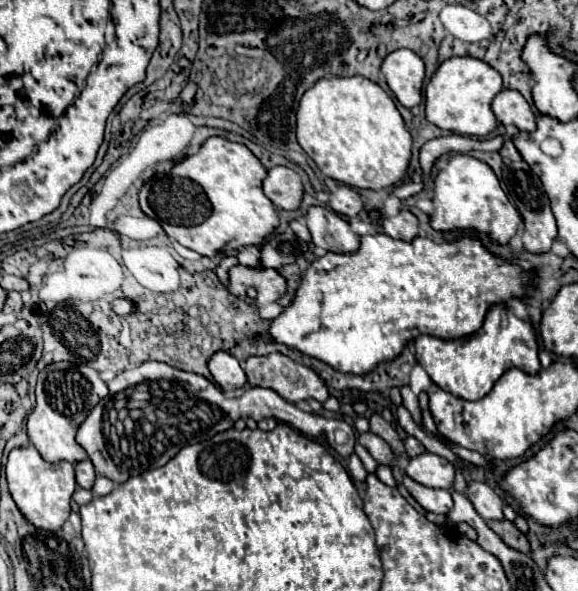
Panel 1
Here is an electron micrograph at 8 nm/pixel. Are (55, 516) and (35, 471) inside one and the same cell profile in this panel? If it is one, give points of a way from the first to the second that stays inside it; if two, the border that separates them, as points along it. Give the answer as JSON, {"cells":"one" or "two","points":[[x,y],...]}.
{"cells":"one","points":[[42,512]]}

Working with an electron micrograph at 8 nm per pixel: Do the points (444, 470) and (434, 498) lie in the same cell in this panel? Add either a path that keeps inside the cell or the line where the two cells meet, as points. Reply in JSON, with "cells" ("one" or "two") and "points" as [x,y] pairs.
{"cells":"two","points":[[405,474],[408,475],[408,477],[414,479],[414,481],[417,481],[418,483],[425,485],[426,487],[451,490]]}

